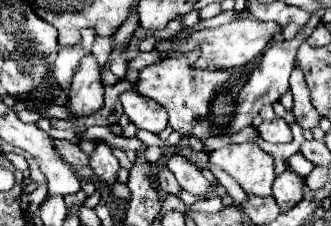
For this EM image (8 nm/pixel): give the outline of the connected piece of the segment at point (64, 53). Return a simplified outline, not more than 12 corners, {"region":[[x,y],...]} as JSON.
{"region":[[82,30],[77,46],[59,48],[53,76],[69,96],[79,60],[91,52],[95,30]]}

